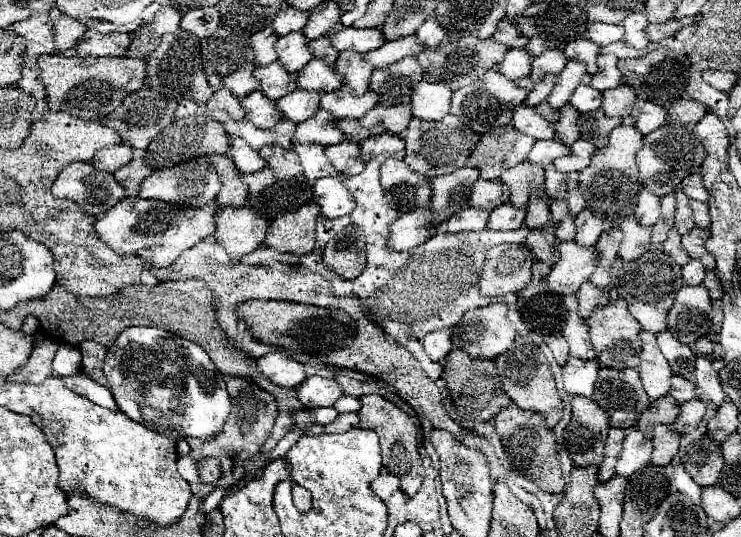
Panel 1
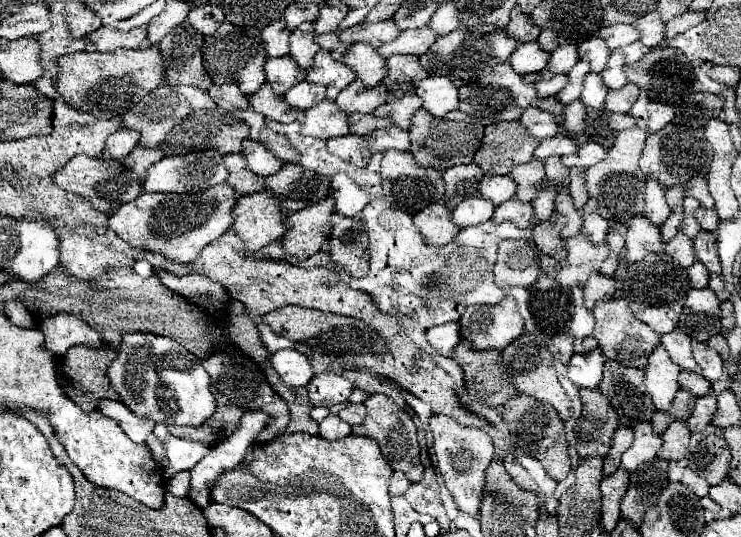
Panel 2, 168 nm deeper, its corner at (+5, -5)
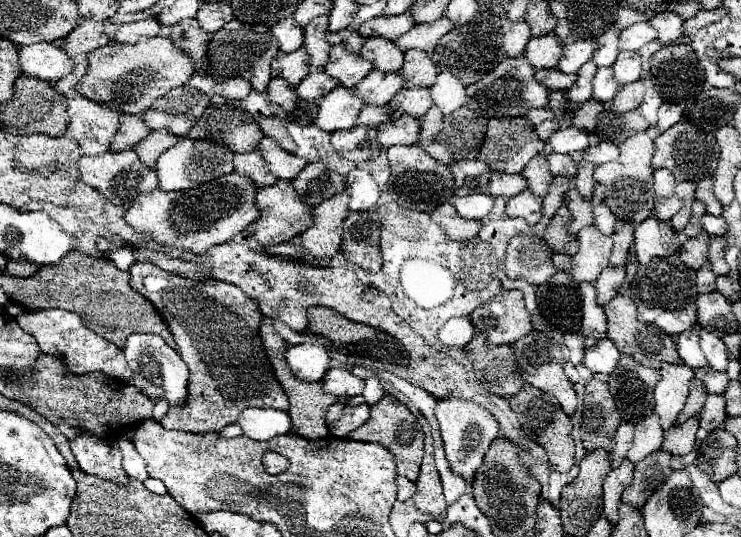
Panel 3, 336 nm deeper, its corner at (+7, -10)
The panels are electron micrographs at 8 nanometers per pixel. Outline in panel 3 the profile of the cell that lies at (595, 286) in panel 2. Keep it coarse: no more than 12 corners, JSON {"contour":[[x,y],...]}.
{"contour":[[605,267],[595,281],[597,303],[609,303],[625,279],[623,267]]}

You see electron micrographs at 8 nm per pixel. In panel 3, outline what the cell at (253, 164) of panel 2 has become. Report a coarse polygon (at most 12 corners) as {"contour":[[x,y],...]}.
{"contour":[[265,137],[261,151],[269,171],[279,179],[295,179],[309,163],[287,153]]}

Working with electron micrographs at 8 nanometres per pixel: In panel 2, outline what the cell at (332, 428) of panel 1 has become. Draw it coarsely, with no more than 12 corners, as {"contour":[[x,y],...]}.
{"contour":[[353,404],[339,412],[339,418],[351,426],[361,424],[365,406]]}

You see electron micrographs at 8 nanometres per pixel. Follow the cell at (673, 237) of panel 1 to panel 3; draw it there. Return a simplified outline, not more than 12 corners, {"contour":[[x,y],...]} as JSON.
{"contour":[[709,235],[691,237],[679,257],[687,267],[699,269],[709,255]]}

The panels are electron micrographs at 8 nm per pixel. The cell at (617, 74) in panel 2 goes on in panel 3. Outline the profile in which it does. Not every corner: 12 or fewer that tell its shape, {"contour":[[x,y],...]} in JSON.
{"contour":[[621,51],[613,65],[619,85],[637,81],[641,55]]}

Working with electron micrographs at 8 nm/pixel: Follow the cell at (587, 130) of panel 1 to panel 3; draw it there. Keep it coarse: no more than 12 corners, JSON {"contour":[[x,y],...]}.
{"contour":[[603,111],[593,133],[619,145],[649,129],[639,111]]}

